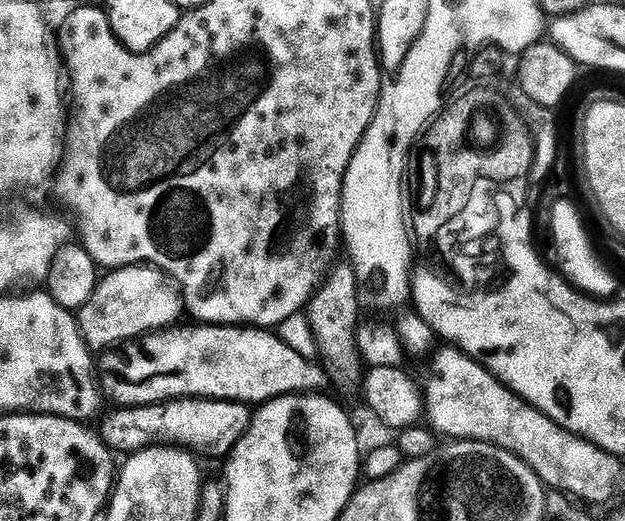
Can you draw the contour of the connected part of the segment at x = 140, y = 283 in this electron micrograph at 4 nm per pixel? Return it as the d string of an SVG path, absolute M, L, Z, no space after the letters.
M135 265L133 267L119 267L107 272L96 284L91 299L77 312L78 326L82 331L82 338L93 352L100 353L119 346L120 342L128 343L142 338L143 335L157 333L161 330L173 328L185 312L185 299L182 287L166 272L149 265Z

